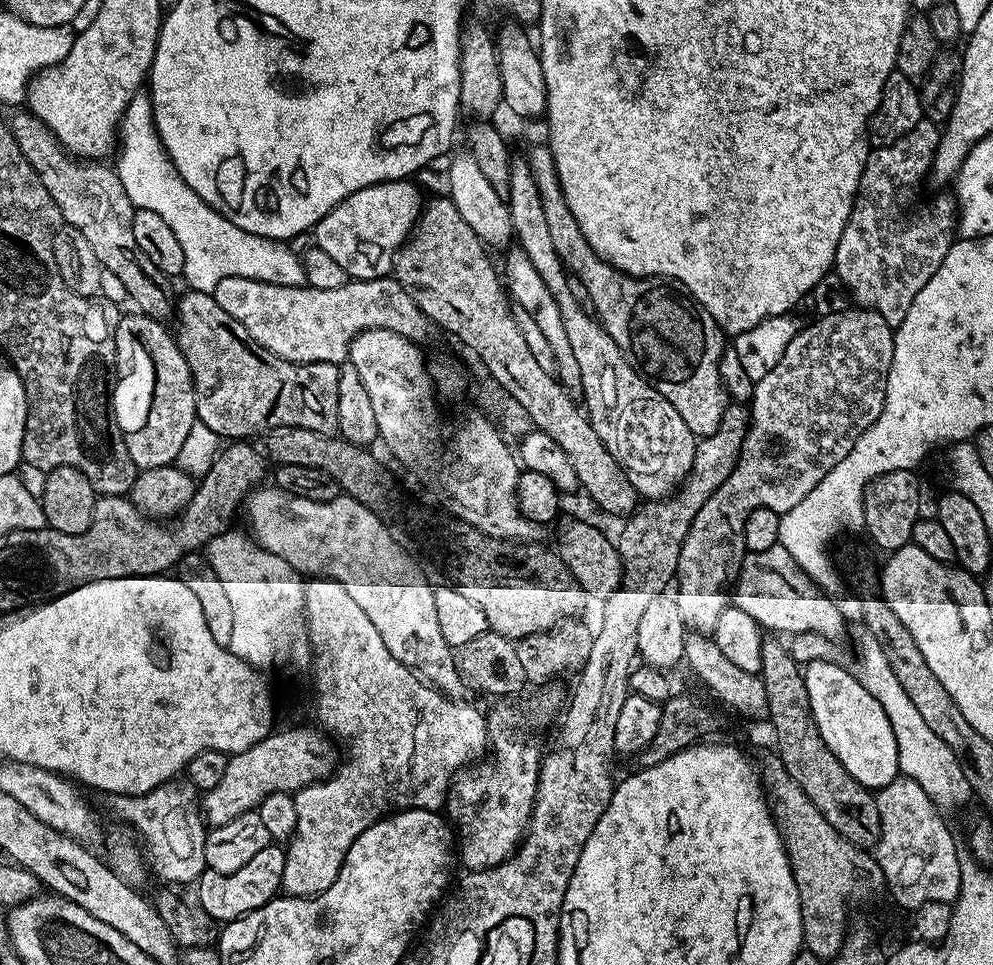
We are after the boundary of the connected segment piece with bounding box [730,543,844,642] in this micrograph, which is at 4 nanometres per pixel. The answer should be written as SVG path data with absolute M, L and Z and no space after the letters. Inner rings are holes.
M780 543L774 545L770 550L748 552L740 561L739 569L734 577L735 584L736 593L734 591L731 593L731 603L735 607L746 610L746 614L750 614L750 618L754 618L760 623L761 629L768 631L769 628L772 631L769 633L792 632L791 634L799 634L801 632L813 632L832 642L835 641L835 636L840 636L844 632L844 616L840 613L839 606L832 601L833 597L825 594L812 583L810 577L801 570L798 562L794 562L794 558L790 558L790 554Z

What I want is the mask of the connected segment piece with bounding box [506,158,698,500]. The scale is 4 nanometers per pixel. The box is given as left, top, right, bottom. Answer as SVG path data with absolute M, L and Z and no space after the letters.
M513 159L509 166L509 196L506 201L510 210L512 235L518 246L523 249L526 258L534 262L546 290L554 294L558 302L558 314L562 314L562 327L566 330L568 341L580 375L579 391L584 391L583 407L589 422L594 426L598 438L606 450L622 466L629 482L641 497L659 500L671 496L684 482L684 477L692 470L697 436L690 426L682 422L678 410L662 398L647 384L626 362L622 350L610 338L598 320L588 316L570 294L566 278L569 274L554 250L550 239L550 229L546 226L546 212L542 210L542 200L538 194L538 184L530 170L527 159Z

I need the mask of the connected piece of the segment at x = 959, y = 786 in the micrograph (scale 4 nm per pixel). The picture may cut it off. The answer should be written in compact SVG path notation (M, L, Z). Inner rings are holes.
M863 626L857 628L854 675L866 690L870 690L870 694L874 694L874 698L878 698L882 710L886 710L886 718L890 718L890 726L898 742L901 773L918 782L918 786L926 790L932 803L941 810L956 808L967 800L971 801L972 788L966 782L966 774L962 774L962 766L954 750L950 750L950 746L946 746L946 742L942 742L942 738L938 738L938 734L934 734L934 730L926 726L922 714L918 714L914 702L910 702L906 690L902 690L898 678L894 678L894 670L890 670L890 662L886 662L886 654L874 634L870 634Z

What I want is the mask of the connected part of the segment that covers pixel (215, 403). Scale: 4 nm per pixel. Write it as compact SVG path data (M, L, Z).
M185 291L185 296L178 300L174 308L174 321L176 320L176 328L174 327L174 335L176 345L182 350L182 354L188 359L188 365L192 371L192 385L194 386L194 394L196 395L196 419L199 423L210 426L210 430L214 430L214 434L221 438L252 438L255 432L259 434L268 434L272 429L288 426L301 427L304 430L318 432L322 435L331 436L338 429L338 374L339 367L326 362L318 362L317 364L295 364L289 360L278 358L270 350L266 350L262 346L258 346L258 342L254 342L254 338L250 338L250 333L246 330L246 326L242 326L242 322L234 322L234 318L230 318L230 314L226 314L226 310L222 310L222 306L218 306L218 302L213 298L211 292L194 292Z

